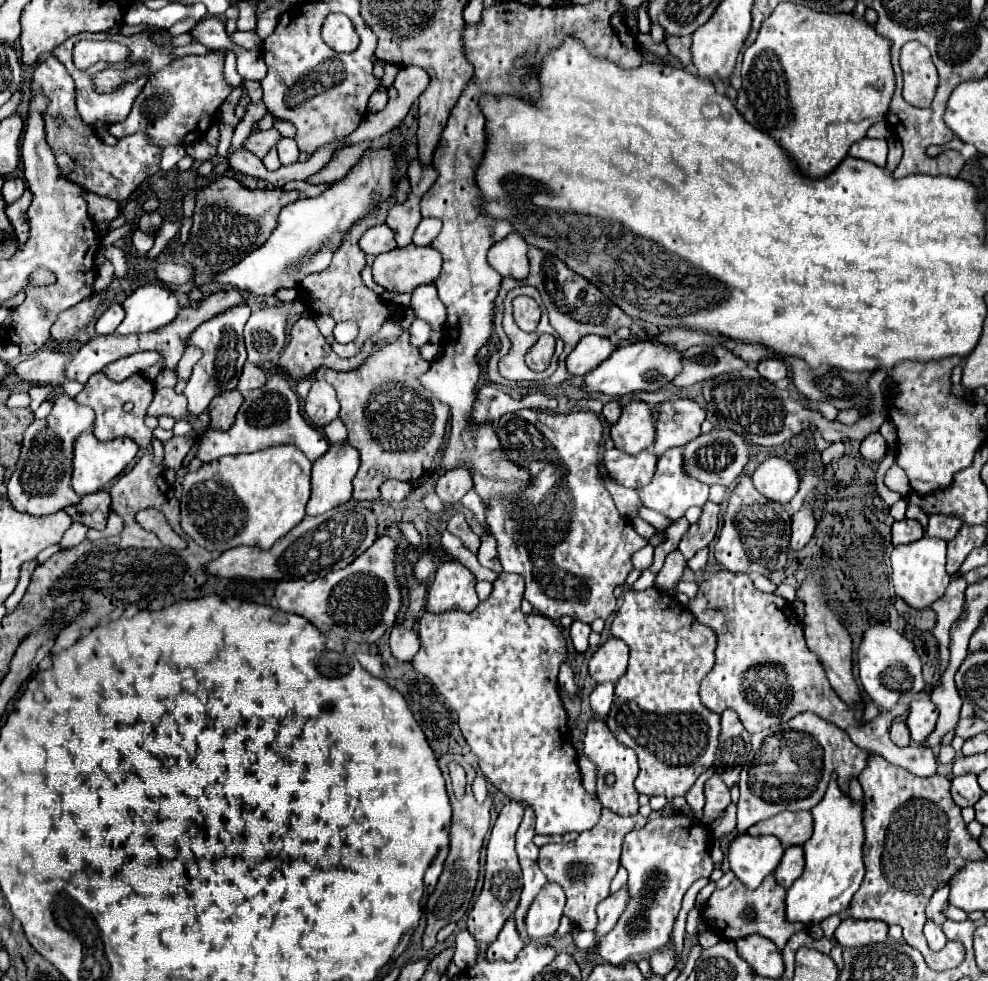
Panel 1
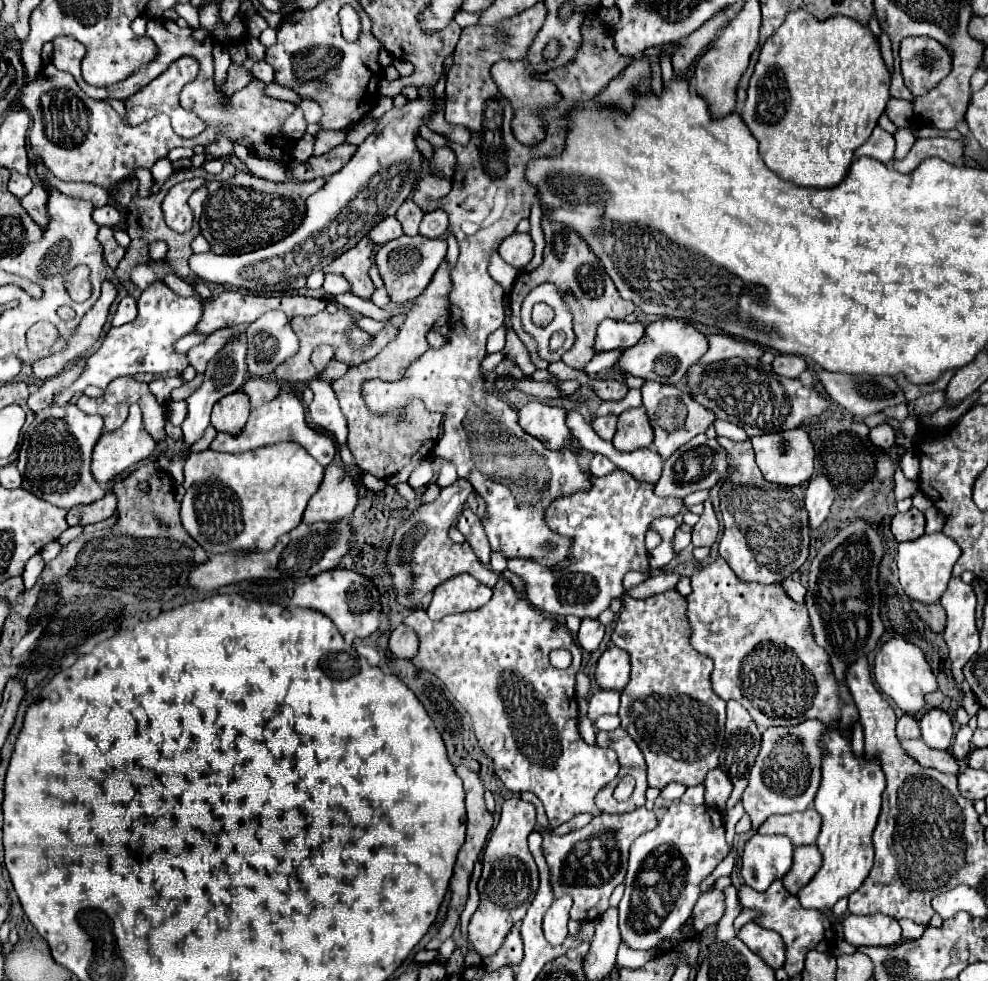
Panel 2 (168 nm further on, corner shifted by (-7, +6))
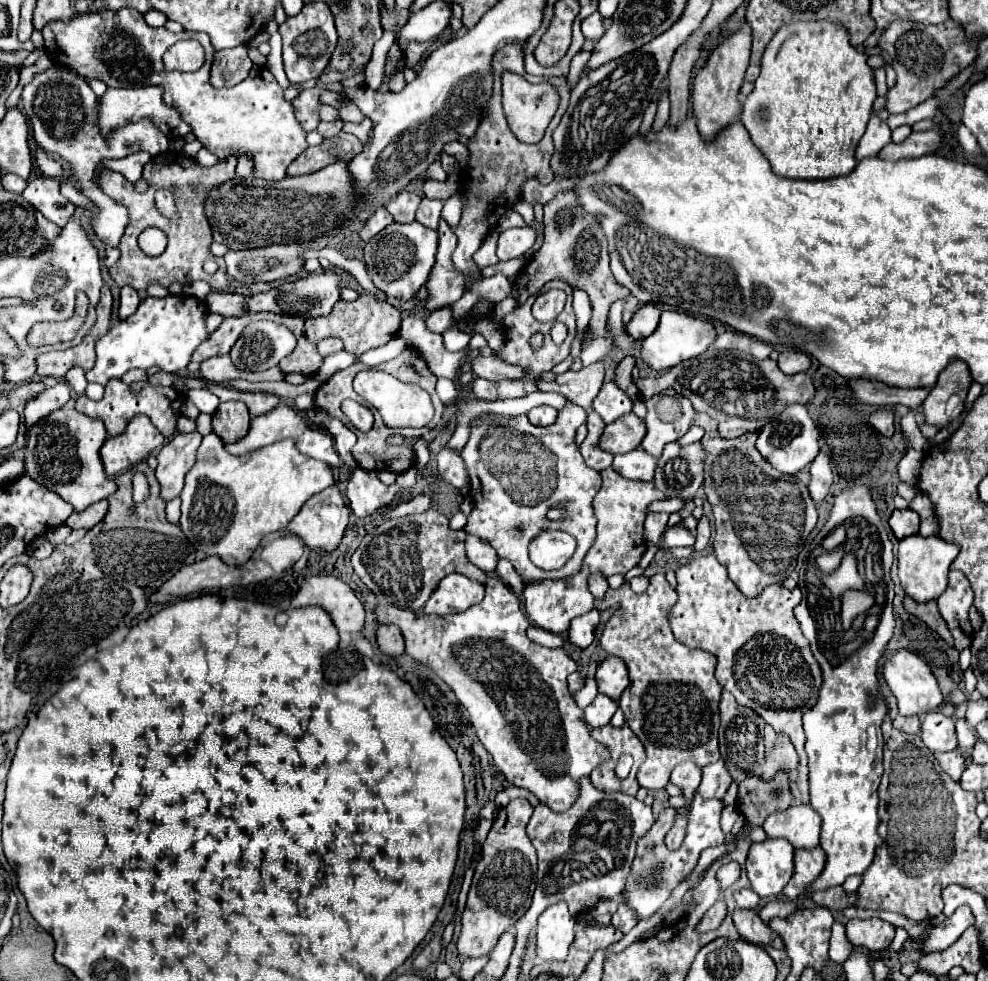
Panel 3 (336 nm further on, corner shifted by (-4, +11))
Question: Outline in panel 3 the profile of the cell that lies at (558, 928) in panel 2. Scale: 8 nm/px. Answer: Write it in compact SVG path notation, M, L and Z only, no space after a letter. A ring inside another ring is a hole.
M566 902L546 908L536 926L536 948L542 960L564 960L574 940L576 920L570 916Z

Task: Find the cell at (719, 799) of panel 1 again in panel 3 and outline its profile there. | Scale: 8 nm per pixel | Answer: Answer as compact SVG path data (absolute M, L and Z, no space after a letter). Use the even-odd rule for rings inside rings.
M718 760L718 762L702 768L702 782L698 786L698 792L702 792L702 796L706 796L706 798L722 800L730 788L730 784L732 784L732 778L726 772L726 766L722 764L722 760Z

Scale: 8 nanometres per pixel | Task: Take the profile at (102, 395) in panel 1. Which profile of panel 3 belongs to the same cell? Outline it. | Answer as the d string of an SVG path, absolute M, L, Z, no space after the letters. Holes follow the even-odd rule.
M114 378L106 384L106 394L100 402L90 400L86 394L78 394L76 398L76 410L80 410L82 414L100 418L106 424L106 430L110 436L120 434L126 424L132 420L134 414L144 414L150 418L150 422L168 438L176 432L176 418L180 416L180 406L184 402L184 394L176 392L174 388L164 388L164 386L146 386L138 392L134 392L130 386L126 386L120 378Z

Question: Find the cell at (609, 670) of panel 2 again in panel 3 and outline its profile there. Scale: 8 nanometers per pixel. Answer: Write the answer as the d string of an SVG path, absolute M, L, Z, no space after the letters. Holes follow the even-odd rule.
M606 656L596 668L596 682L598 692L618 700L618 696L628 686L628 668L620 658Z

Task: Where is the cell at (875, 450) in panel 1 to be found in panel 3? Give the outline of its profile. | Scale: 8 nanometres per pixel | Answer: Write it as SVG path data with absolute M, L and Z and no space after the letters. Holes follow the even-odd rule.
M880 408L870 414L870 424L876 428L882 436L890 438L894 434L894 412L890 408Z

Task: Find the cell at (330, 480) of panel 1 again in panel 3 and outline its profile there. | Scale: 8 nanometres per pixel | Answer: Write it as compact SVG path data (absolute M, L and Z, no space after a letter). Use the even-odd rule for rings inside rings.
M332 484L326 490L314 494L300 508L300 512L290 520L290 524L286 526L286 530L292 532L292 534L296 534L296 536L300 536L306 542L306 546L310 546L312 550L318 550L318 548L322 548L322 550L334 550L340 544L340 538L342 538L342 534L344 534L344 530L348 526L348 516L350 516L350 508L346 506L346 500L340 494L338 486Z

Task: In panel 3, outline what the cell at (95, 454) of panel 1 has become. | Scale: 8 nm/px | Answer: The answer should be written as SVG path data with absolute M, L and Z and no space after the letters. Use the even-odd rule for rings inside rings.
M136 414L126 430L118 436L108 436L104 446L100 448L100 458L104 462L104 470L108 478L114 478L148 458L148 454L156 452L164 444L164 436L150 424L150 420L142 414Z

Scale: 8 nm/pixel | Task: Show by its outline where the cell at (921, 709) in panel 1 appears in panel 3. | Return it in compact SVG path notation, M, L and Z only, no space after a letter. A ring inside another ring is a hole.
M932 710L924 716L920 726L920 736L926 748L930 748L932 752L950 752L958 746L954 718L946 716L940 710Z

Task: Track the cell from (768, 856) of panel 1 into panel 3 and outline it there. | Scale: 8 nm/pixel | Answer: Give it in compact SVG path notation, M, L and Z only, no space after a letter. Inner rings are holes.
M766 838L764 842L754 842L750 846L746 872L752 890L760 898L776 896L788 884L794 872L792 854L792 844L782 838Z

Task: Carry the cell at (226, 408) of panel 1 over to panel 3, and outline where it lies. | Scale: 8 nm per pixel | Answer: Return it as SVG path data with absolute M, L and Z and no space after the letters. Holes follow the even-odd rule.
M222 402L212 414L214 434L222 438L222 442L240 440L248 432L248 408L244 402Z

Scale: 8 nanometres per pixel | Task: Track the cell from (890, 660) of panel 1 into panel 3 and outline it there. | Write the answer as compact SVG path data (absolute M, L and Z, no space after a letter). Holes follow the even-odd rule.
M896 650L892 652L892 656L884 662L884 668L882 668L882 676L888 684L888 688L892 690L892 694L896 696L898 700L898 710L902 716L910 716L910 714L922 714L922 712L930 712L930 710L936 710L944 696L938 688L938 682L930 670L930 666L914 652L910 650Z

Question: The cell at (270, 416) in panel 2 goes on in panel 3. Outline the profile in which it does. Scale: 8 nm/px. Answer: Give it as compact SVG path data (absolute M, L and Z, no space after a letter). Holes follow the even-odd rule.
M278 404L278 406L272 408L270 412L260 414L260 416L254 416L254 418L250 420L250 430L248 430L248 434L246 434L244 438L232 442L232 444L224 444L224 448L226 448L230 454L240 456L240 454L248 454L248 452L252 452L252 450L258 450L258 448L262 448L262 446L268 446L268 444L272 444L272 442L276 442L276 440L284 440L284 438L294 440L294 442L298 444L298 450L300 450L300 452L304 452L304 454L308 454L308 456L312 456L312 458L318 458L318 460L326 462L326 464L330 464L332 468L342 466L342 464L340 464L340 458L338 458L338 454L336 454L336 450L334 450L332 436L330 436L328 432L318 430L318 428L310 428L310 426L304 422L304 418L300 416L300 412L298 412L296 408L292 408L292 406L288 406L288 404Z

